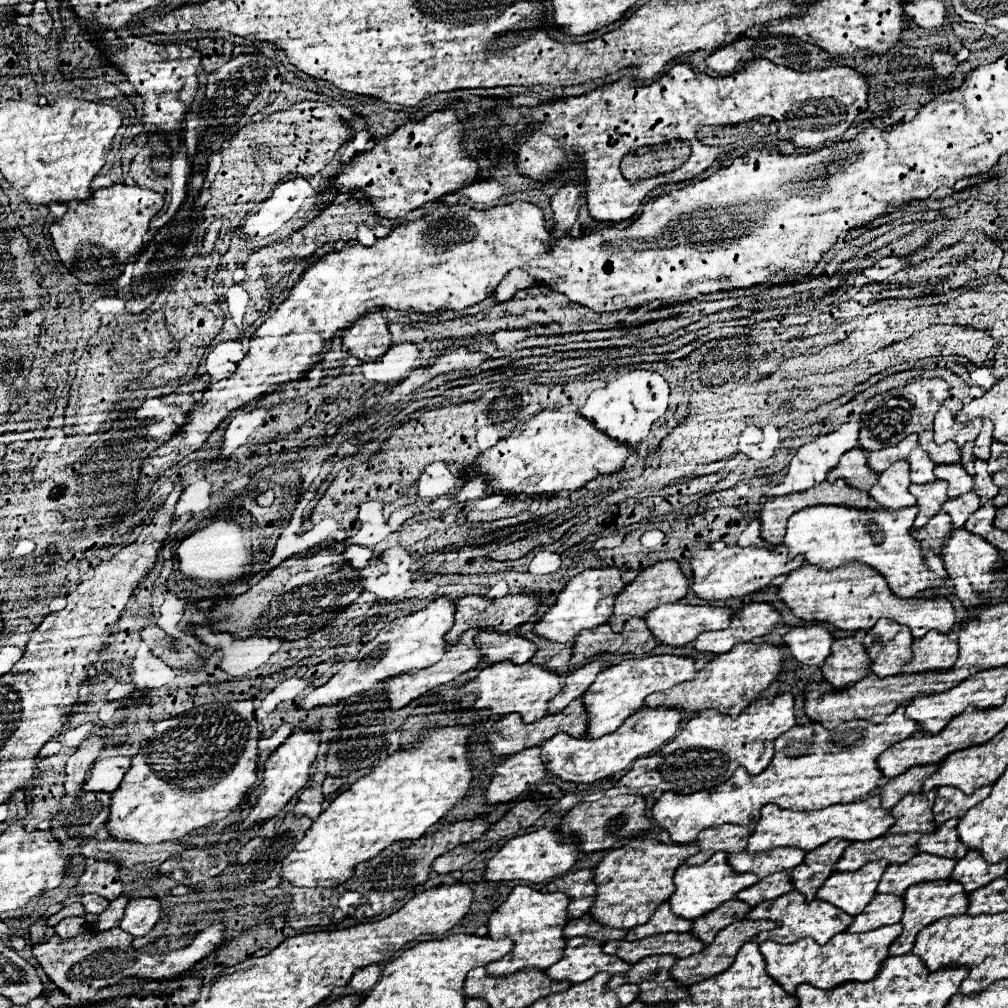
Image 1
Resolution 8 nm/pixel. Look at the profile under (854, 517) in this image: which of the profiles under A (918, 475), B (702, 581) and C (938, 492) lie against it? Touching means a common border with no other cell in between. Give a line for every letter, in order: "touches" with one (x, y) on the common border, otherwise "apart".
A: apart
B: touches (794, 556)
C: touches (915, 516)

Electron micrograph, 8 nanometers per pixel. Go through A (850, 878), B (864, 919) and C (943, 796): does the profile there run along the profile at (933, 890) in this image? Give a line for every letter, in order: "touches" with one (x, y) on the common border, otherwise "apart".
A: apart
B: touches (902, 909)
C: apart

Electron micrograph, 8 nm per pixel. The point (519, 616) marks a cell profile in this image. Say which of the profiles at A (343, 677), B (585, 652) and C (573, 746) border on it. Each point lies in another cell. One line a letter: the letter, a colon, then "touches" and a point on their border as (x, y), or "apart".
A: touches (452, 625)
B: apart
C: apart

